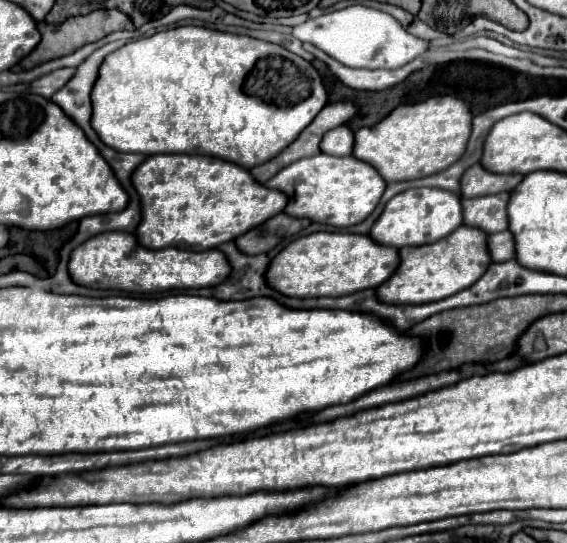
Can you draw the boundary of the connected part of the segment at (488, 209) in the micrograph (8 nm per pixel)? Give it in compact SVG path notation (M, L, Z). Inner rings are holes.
M509 193L483 195L475 199L463 199L463 219L465 225L479 227L487 233L499 233L509 229L507 219Z

